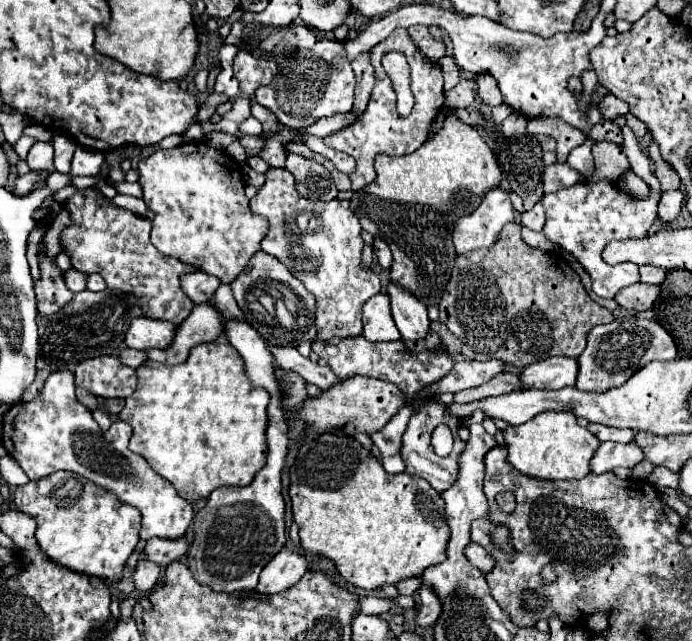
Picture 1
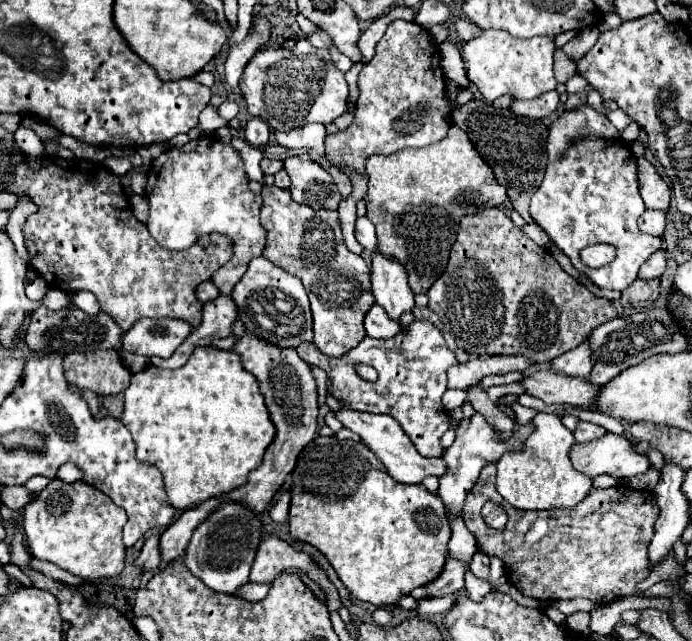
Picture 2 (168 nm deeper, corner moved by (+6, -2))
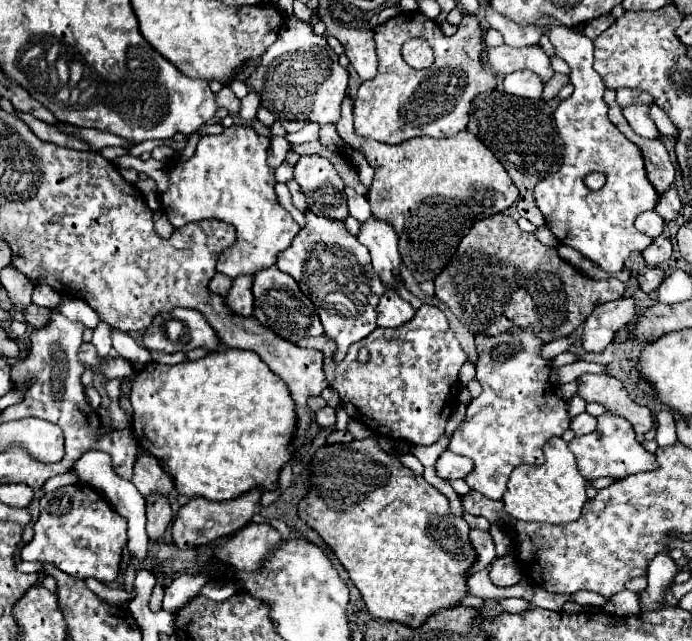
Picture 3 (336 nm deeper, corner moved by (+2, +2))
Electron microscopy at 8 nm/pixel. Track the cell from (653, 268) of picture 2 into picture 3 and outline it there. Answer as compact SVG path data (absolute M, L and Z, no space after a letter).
M659 236L651 242L651 246L647 246L647 250L643 250L643 256L645 256L645 262L649 266L659 266L663 262L669 260L671 256L671 242L669 238L665 236Z

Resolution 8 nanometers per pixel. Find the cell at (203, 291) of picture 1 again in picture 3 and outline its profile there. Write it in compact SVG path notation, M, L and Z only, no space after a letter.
M215 274L213 280L209 282L209 290L215 292L215 294L219 294L219 296L227 296L231 284L233 284L233 280L231 280L229 276L225 276L225 274Z

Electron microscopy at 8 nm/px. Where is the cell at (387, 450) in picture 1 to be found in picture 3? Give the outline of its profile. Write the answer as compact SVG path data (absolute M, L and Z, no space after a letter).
M445 450L439 456L435 470L437 470L437 476L443 480L457 480L457 478L465 478L473 470L473 462L465 456L457 456L457 454Z

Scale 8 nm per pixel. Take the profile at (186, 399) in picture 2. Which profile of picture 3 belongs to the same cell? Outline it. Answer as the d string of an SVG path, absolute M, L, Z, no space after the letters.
M227 348L175 366L151 362L137 374L129 398L133 406L133 432L139 444L171 468L173 484L183 496L225 502L253 488L277 490L279 472L295 454L291 444L297 430L295 400L287 384L253 352Z

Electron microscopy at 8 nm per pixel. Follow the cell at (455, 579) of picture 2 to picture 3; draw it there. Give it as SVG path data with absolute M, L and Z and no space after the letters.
M477 528L471 530L469 538L471 538L471 544L473 544L475 550L477 550L477 564L475 564L473 572L479 572L479 570L483 570L489 562L493 562L493 558L497 556L495 544L493 544L493 538L491 538L489 532L483 532L483 530L477 530Z

